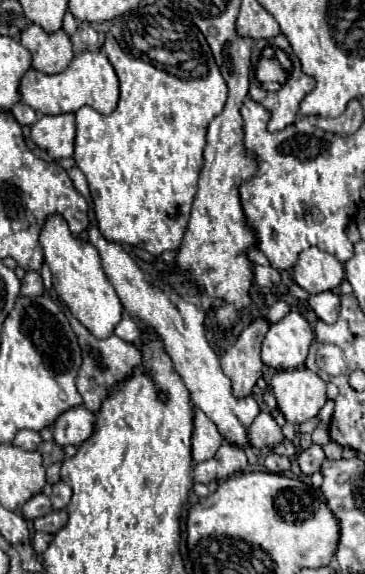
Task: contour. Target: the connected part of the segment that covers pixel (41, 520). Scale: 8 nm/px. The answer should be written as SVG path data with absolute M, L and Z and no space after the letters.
M62 509L62 511L52 511L52 513L44 515L44 517L38 517L38 519L34 521L34 529L54 535L54 533L60 531L66 523L68 523L68 513Z

